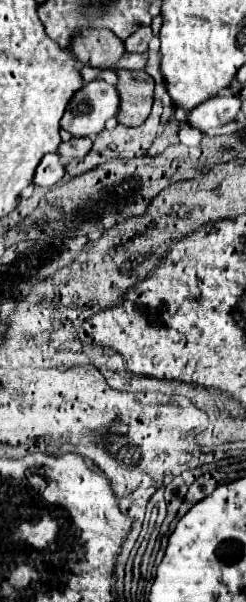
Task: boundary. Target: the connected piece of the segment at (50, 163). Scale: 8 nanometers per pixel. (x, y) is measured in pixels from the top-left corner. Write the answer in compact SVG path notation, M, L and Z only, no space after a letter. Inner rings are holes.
M47 153L43 157L43 161L39 163L39 169L35 171L35 181L33 185L41 185L41 187L51 187L57 181L61 181L65 173L65 165L59 157L59 153Z

